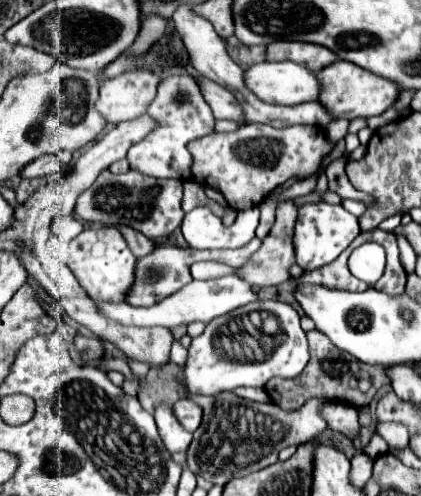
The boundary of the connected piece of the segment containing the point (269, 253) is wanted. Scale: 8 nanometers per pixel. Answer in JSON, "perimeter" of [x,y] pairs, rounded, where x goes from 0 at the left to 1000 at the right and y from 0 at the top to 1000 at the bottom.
{"perimeter":[[[679,401],[679,405],[660,409],[660,417],[656,417],[656,446],[651,446],[641,470],[632,474],[632,482],[622,486],[627,494],[618,498],[618,506],[603,510],[603,518],[565,550],[599,579],[665,575],[665,571],[675,571],[675,567],[684,567],[694,558],[689,554],[689,538],[703,534],[703,510],[698,510],[698,490],[694,490],[694,466],[698,466],[698,450],[703,450],[703,425],[708,425],[708,417],[698,413],[698,401]]]}

